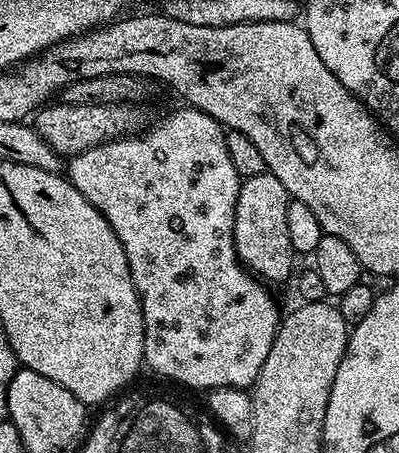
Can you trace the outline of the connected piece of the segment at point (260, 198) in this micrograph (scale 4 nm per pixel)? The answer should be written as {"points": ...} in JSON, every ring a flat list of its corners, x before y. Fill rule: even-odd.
{"points":[[264,173,240,182,233,225,235,248,240,263,252,275,271,285,283,283,287,278,290,280,296,270,297,256,293,244,289,242,288,202,285,185,281,185,281,181,273,174]]}

